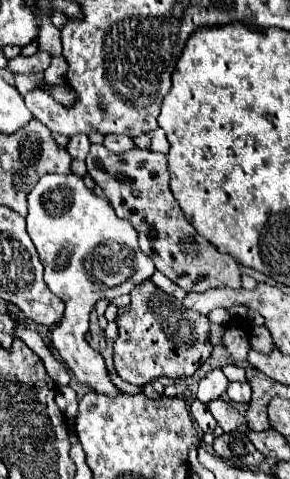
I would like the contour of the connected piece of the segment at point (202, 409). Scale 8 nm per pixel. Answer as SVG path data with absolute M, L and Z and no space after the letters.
M195 399L191 403L191 413L193 413L193 419L197 421L197 425L203 429L203 433L213 433L217 421L213 419L213 415L209 413L209 407L203 405L199 399Z

